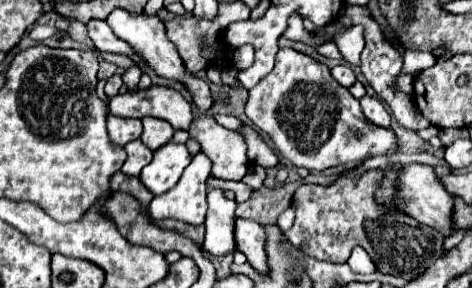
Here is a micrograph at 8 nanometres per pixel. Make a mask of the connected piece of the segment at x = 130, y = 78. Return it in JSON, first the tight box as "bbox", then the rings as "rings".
{"bbox":[123,68,143,92],"rings":[[[129,68],[129,70],[125,70],[125,74],[123,74],[123,82],[125,82],[125,86],[129,88],[129,92],[137,92],[137,90],[139,90],[137,84],[139,84],[141,74],[143,74],[141,68]]]}

